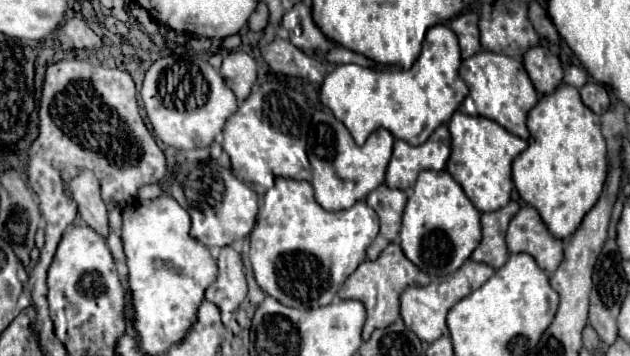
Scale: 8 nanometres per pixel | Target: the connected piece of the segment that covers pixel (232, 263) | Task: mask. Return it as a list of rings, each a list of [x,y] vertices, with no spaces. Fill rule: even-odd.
[[[224,247],[218,257],[218,277],[206,289],[206,299],[220,311],[232,313],[246,297],[246,277],[240,255],[232,247]]]

